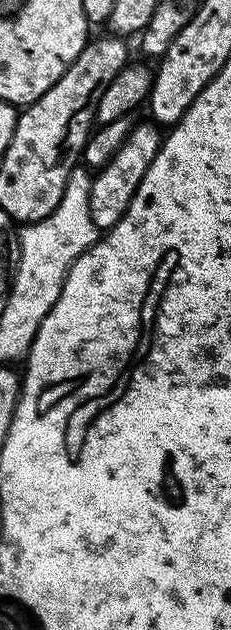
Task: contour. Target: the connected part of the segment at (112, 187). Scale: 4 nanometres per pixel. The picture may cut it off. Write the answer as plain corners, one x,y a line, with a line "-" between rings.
138,122
123,141
121,148
107,161
107,165
92,176
89,208
91,221
95,221
98,229
111,229
127,213
147,169
151,169
151,161
155,161
155,157
161,152
163,135
156,130
160,131
152,122

